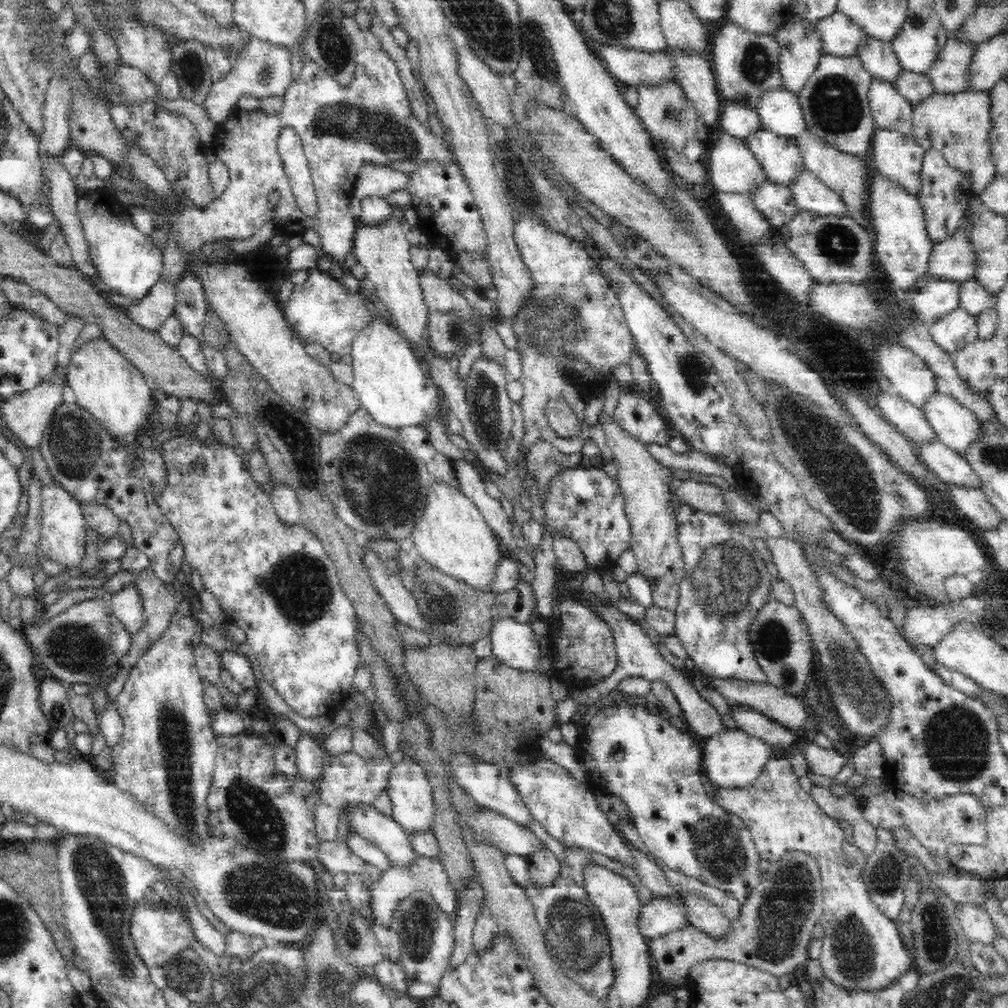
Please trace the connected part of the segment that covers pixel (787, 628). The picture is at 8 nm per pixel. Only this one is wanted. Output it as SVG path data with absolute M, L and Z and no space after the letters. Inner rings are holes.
M768 594L766 602L760 604L756 614L746 624L746 639L750 644L751 654L758 667L768 675L770 683L780 688L785 694L800 697L808 683L808 676L811 673L811 635L800 619L798 613L790 607L778 602L771 594Z

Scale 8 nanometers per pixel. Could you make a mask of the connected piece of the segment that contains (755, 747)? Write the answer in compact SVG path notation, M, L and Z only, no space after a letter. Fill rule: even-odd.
M740 729L710 736L705 741L701 750L701 771L716 790L746 788L769 759L768 748Z

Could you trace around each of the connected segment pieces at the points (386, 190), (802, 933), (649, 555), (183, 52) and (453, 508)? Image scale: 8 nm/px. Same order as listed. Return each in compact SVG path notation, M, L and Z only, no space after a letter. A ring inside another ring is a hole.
M365 161L355 177L353 196L362 199L367 195L385 196L398 189L404 189L407 175L394 168L376 162Z
M800 852L786 853L780 860L770 863L769 868L760 874L758 886L746 896L746 900L740 904L738 916L734 920L729 920L728 928L722 934L708 934L694 925L683 924L667 934L647 940L648 965L656 970L658 978L666 982L669 989L679 987L682 980L688 978L694 964L711 959L742 962L778 976L790 974L799 968L806 971L807 962L810 960L807 948L810 940L814 938L812 930L819 923L823 911L821 890L820 873L814 864L814 859Z
M612 416L607 419L600 419L606 436L606 444L613 451L613 464L617 467L616 481L621 486L625 498L625 511L631 526L631 538L629 547L635 552L638 561L639 571L648 579L654 595L654 604L662 608L675 610L680 598L680 582L686 576L686 561L679 541L679 522L677 519L677 507L674 504L668 491L666 482L672 478L669 470L651 456L640 441L624 435L624 431L618 431L614 425L610 425Z
M172 41L169 42L169 52L172 57L168 67L182 98L190 105L201 106L213 83L206 49L196 41Z
M434 485L431 490L425 515L413 532L414 553L442 572L464 581L474 591L485 593L496 590L499 562L507 555L497 534L460 487Z

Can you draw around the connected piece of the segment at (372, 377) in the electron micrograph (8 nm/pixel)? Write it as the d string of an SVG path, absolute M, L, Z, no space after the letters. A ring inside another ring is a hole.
M377 320L372 328L364 330L355 338L353 344L353 383L351 387L358 397L359 406L380 426L404 428L407 426L427 427L432 420L440 418L440 398L437 384L428 376L416 350L410 341L398 331L393 323Z

